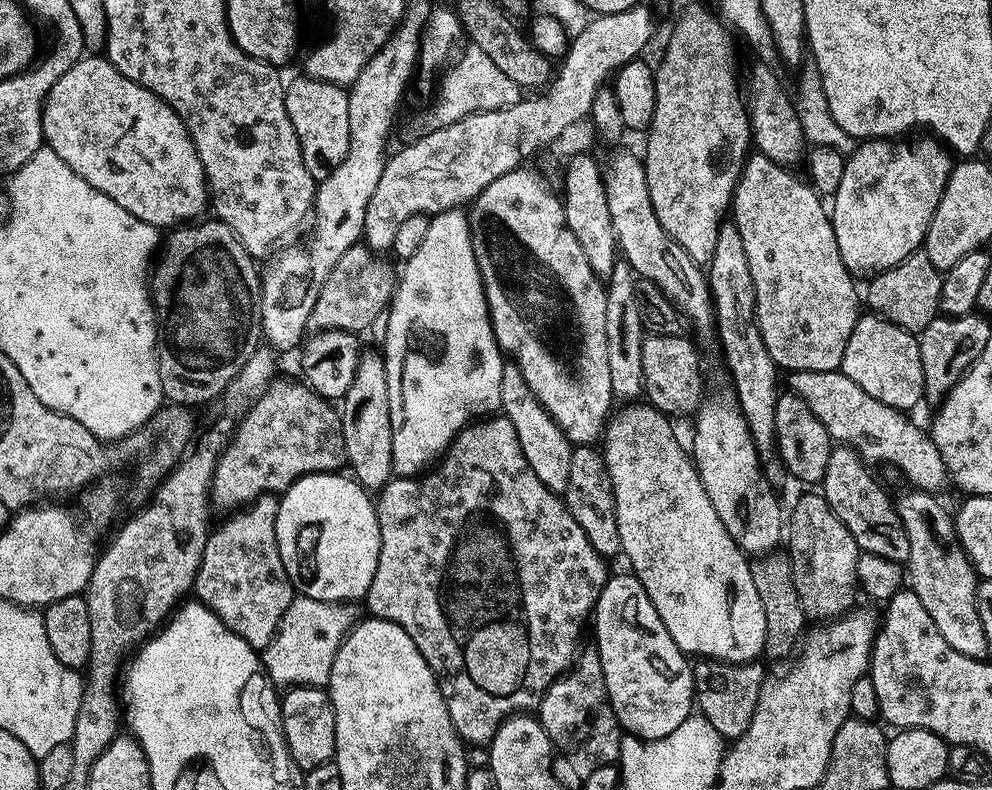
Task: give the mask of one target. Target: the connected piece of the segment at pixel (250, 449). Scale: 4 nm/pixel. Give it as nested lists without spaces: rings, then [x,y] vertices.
[[[299,379],[274,380],[251,401],[250,407],[243,413],[244,421],[235,425],[230,443],[220,454],[210,489],[210,504],[213,509],[236,510],[265,494],[283,493],[302,476],[313,472],[336,472],[345,467],[341,413],[337,409],[335,412],[332,409],[335,407],[329,401]]]

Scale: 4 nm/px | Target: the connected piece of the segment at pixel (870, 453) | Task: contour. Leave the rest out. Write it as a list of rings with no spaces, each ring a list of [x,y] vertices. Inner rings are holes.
[[[839,370],[834,372],[793,371],[789,376],[792,377],[789,378],[787,387],[797,396],[801,396],[810,406],[810,410],[814,410],[814,414],[822,422],[822,426],[826,426],[828,435],[833,441],[854,449],[865,462],[880,459],[884,464],[893,464],[913,484],[911,486],[913,489],[936,494],[939,493],[938,490],[943,486],[944,480],[946,484],[949,474],[944,469],[942,456],[938,454],[938,446],[934,446],[931,435],[925,429],[923,432],[914,421],[907,420],[904,417],[907,415],[901,409],[892,408],[889,404],[880,402],[878,398],[872,398],[870,394],[866,394],[866,390],[862,390],[862,386],[858,386],[858,382],[850,382],[850,378],[846,378],[846,374]]]

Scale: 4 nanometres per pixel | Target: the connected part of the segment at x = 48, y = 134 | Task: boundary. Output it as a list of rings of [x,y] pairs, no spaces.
[[[103,55],[81,56],[77,64],[54,82],[43,102],[40,121],[47,147],[52,148],[74,174],[90,182],[90,186],[106,194],[106,198],[118,202],[122,210],[130,210],[134,218],[165,230],[171,224],[180,226],[195,221],[199,217],[196,215],[207,209],[210,197],[205,170],[180,116],[149,88],[122,75]]]

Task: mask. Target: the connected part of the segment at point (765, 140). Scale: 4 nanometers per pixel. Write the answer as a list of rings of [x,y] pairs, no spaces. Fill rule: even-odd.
[[[759,62],[753,63],[752,73],[746,80],[746,107],[748,124],[752,128],[751,143],[759,155],[773,160],[781,166],[796,166],[805,159],[806,141],[804,139],[802,122],[799,120],[797,105],[793,97],[788,97],[786,89],[780,85],[773,69]]]

